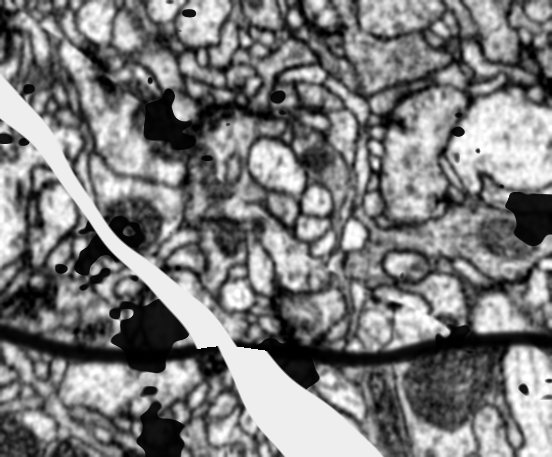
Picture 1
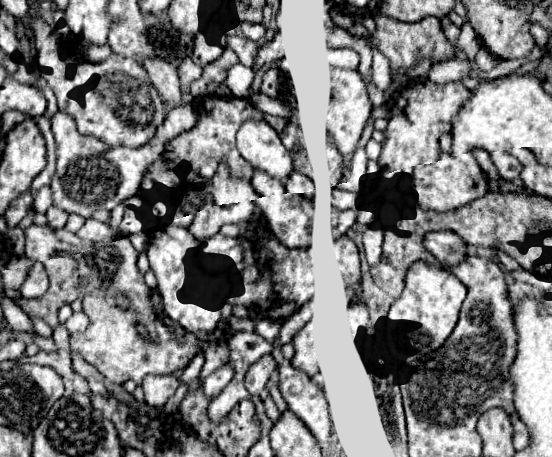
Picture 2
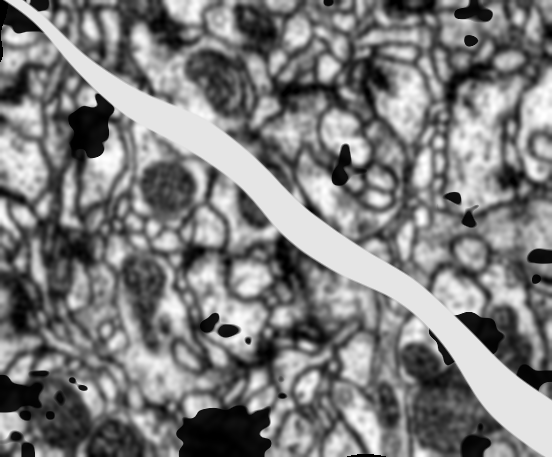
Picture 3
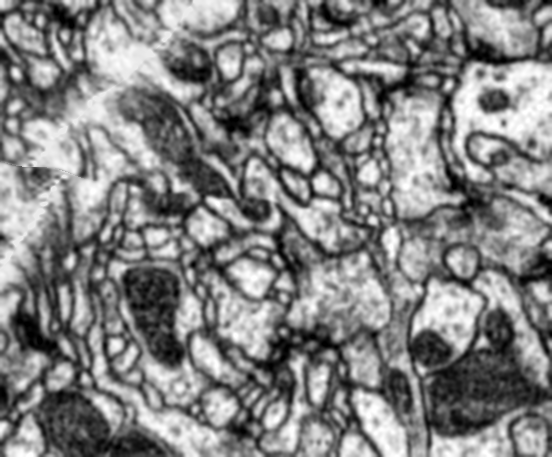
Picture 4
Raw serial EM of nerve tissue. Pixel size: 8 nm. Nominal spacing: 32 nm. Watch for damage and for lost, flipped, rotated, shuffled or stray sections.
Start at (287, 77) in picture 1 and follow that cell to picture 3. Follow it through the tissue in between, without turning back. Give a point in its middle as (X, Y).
(409, 54)

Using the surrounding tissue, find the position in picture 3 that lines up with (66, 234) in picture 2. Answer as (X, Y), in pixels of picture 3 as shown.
(143, 242)

